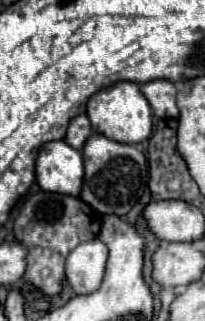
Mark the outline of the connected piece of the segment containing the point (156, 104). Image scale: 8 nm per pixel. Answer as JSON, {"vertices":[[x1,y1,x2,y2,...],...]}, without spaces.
{"vertices":[[149,81,149,83,139,85,139,89,145,95,145,99,149,101,153,115,167,117,167,119,179,117,179,109,175,103,177,89,171,81]]}

